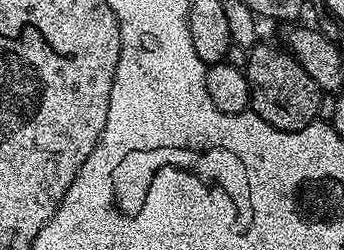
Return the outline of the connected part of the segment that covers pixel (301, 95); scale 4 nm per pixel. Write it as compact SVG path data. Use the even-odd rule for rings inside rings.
M258 43L249 50L249 62L245 68L245 78L249 84L249 104L271 127L290 133L314 124L318 120L320 99L323 90L311 79L307 71L298 63L288 48L276 49L273 45Z

